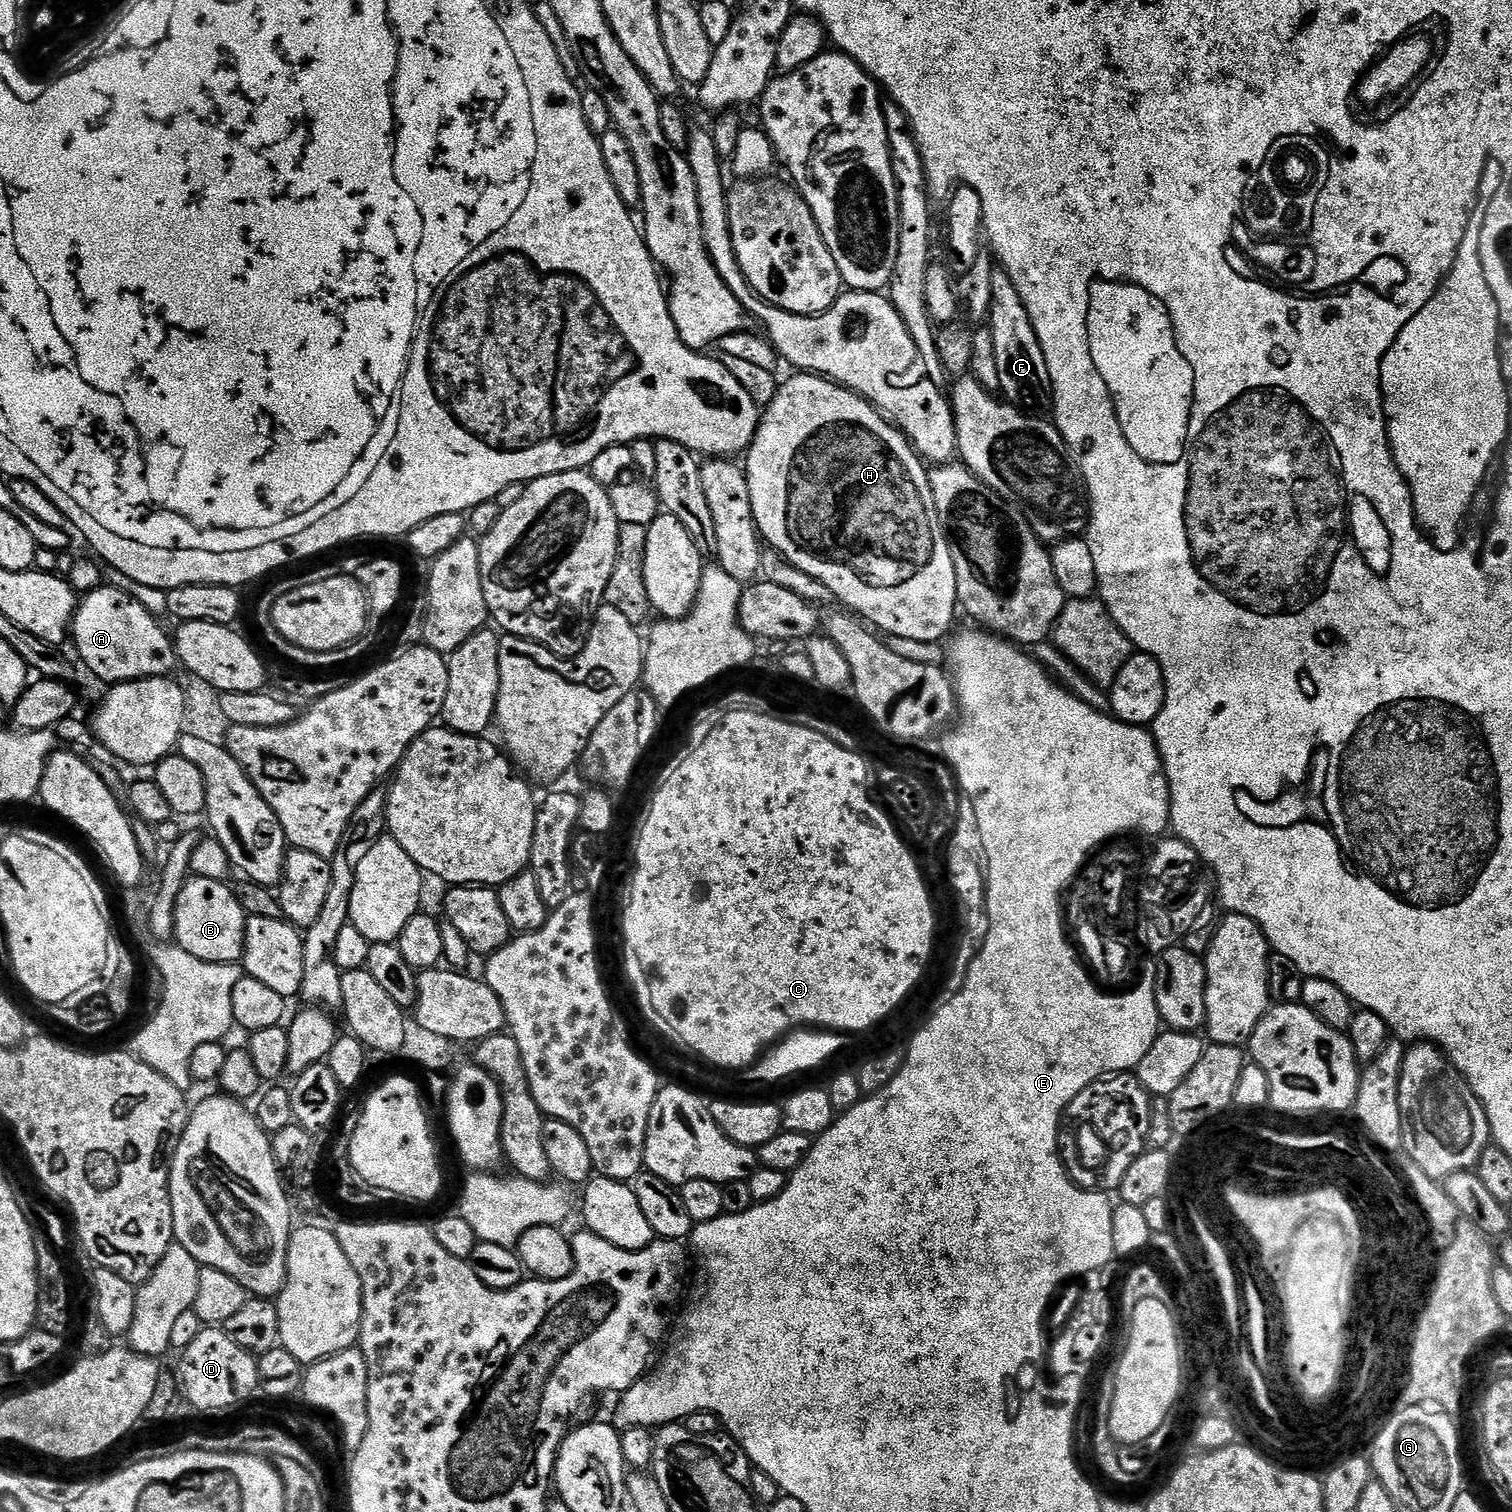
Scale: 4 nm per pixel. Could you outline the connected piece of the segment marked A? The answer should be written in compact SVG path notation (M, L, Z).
M101 586L79 601L70 636L73 641L76 639L77 654L98 679L108 680L109 685L125 684L128 680L171 677L178 668L173 637L164 633L160 623L130 594Z

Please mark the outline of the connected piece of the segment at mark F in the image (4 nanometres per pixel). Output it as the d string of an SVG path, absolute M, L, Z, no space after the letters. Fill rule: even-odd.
M999 266L993 267L992 273L994 302L988 312L986 330L994 338L994 362L998 366L1000 392L1007 403L1014 404L1021 410L1044 410L1040 408L1047 404L1049 407L1053 403L1052 379L1046 370L1046 354L1042 354L1034 322L1030 322L1022 294L1018 294L1010 274L1006 274Z

